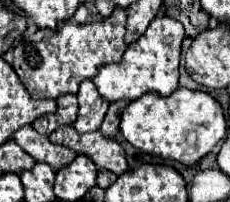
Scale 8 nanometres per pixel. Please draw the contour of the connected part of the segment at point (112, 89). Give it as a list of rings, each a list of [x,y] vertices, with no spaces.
[[[162,16],[154,18],[148,30],[140,36],[138,42],[130,44],[124,52],[122,62],[106,64],[100,68],[94,84],[100,96],[108,102],[116,100],[136,100],[148,92],[156,92],[160,96],[170,96],[178,88],[178,68],[180,68],[180,48],[184,40],[184,28],[178,20]]]

